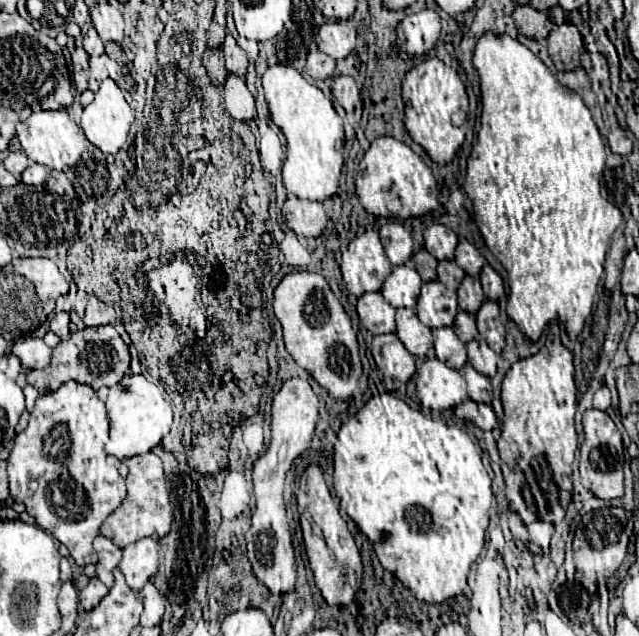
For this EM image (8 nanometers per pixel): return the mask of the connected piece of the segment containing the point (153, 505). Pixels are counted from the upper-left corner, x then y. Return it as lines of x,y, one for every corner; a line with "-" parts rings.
147,452
141,456
129,458
127,466
129,466
129,474
125,478
125,482
127,482
125,502
121,502
121,506
113,514
109,514
109,518
103,522
103,526
99,530
103,536
113,540
119,548
123,548
139,538
145,538
145,536
157,534
157,538
161,538
171,530
173,522
173,508
169,506
161,460
153,452

